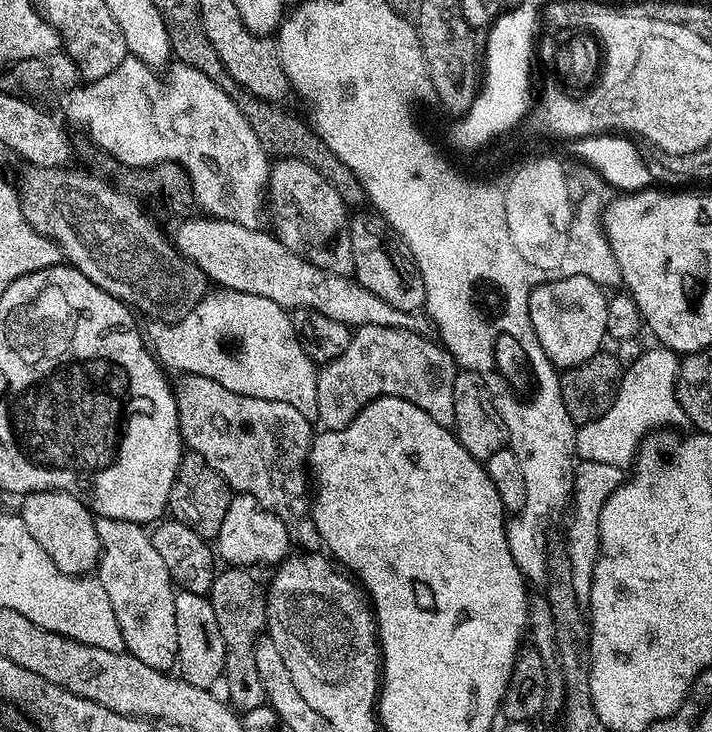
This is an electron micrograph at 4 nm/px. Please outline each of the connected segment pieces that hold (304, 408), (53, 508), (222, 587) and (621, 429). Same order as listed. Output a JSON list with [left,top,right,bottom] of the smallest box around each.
[[146,289,318,419],[18,492,100,576],[210,564,273,714],[575,344,686,470]]

